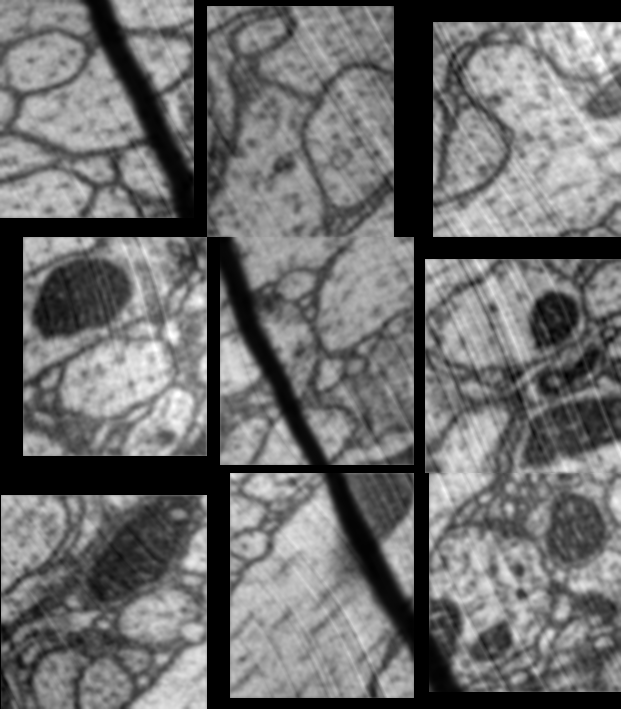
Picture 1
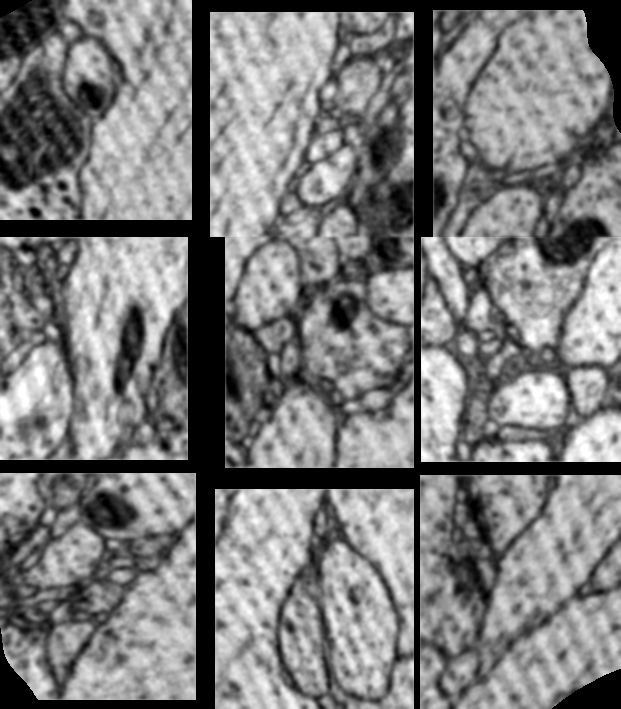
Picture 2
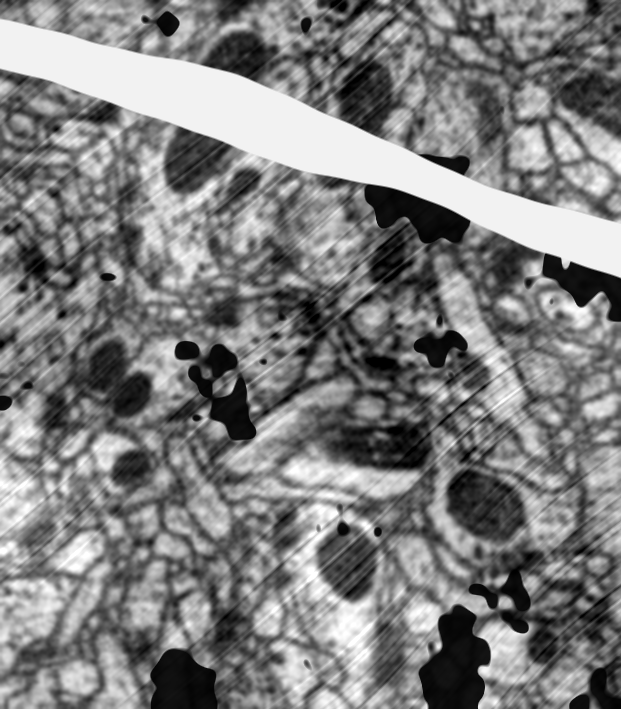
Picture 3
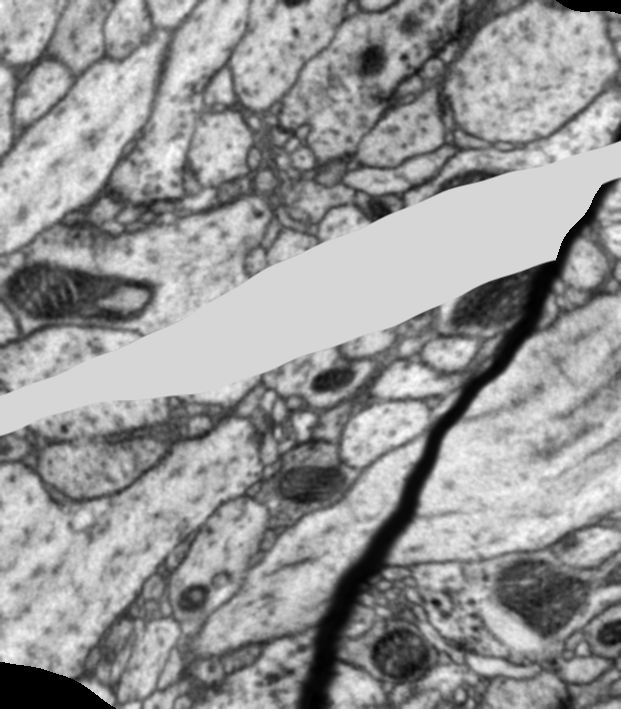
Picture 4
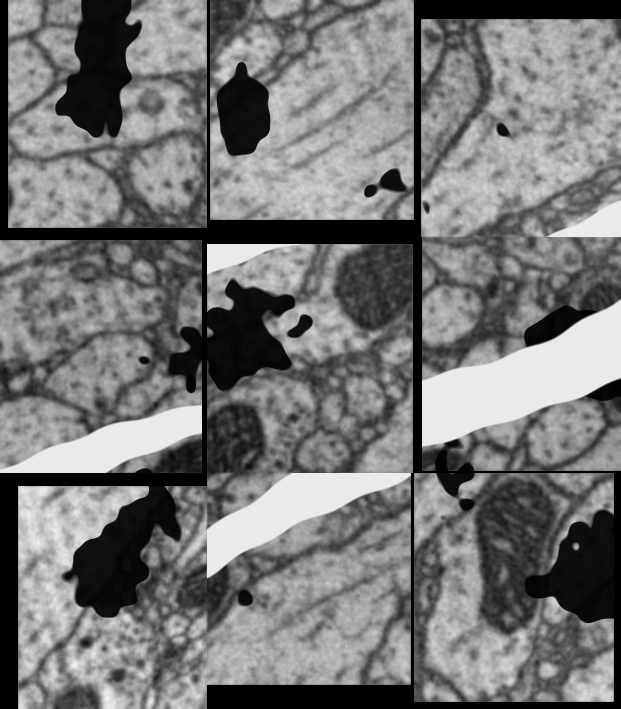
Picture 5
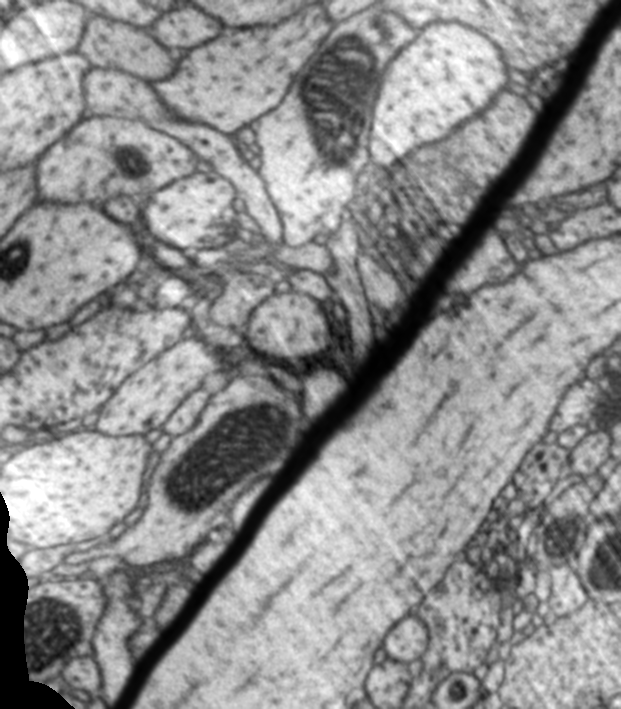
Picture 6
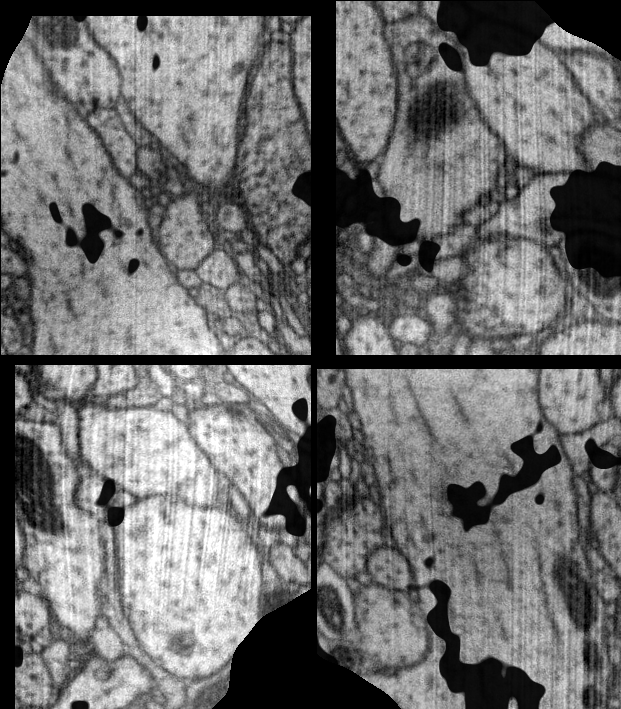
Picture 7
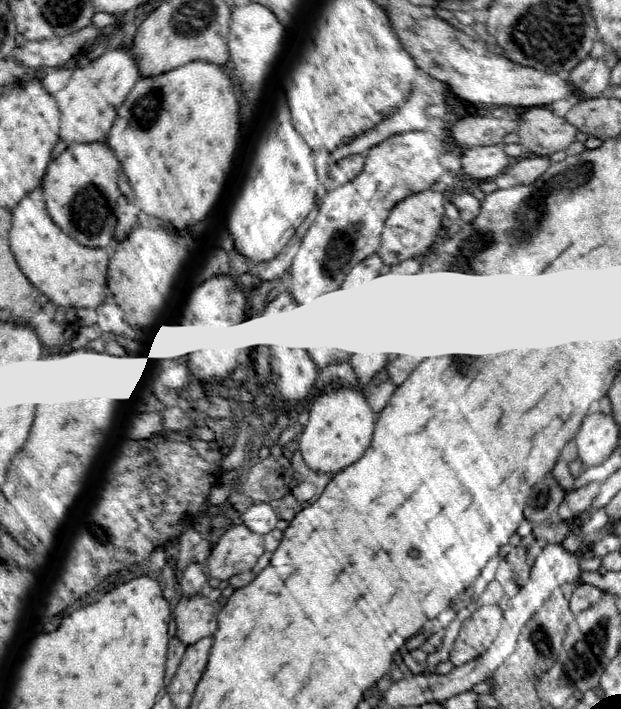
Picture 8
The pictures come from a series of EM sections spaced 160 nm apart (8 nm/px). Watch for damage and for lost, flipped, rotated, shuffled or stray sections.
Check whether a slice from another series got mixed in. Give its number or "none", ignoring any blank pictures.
3

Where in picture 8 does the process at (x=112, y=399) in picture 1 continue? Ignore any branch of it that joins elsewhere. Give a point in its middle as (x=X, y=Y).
(x=273, y=187)

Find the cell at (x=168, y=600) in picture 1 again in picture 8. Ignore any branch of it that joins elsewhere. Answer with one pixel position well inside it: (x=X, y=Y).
(x=545, y=133)

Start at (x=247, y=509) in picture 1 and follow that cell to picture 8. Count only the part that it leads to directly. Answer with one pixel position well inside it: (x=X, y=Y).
(x=410, y=233)

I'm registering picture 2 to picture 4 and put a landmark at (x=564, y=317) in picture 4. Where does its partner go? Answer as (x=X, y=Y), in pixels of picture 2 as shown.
(x=310, y=121)

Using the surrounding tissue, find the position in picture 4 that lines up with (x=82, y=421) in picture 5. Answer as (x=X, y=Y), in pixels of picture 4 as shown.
(x=454, y=136)

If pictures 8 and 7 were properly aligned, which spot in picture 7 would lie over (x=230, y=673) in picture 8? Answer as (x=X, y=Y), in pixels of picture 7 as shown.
(x=92, y=164)

